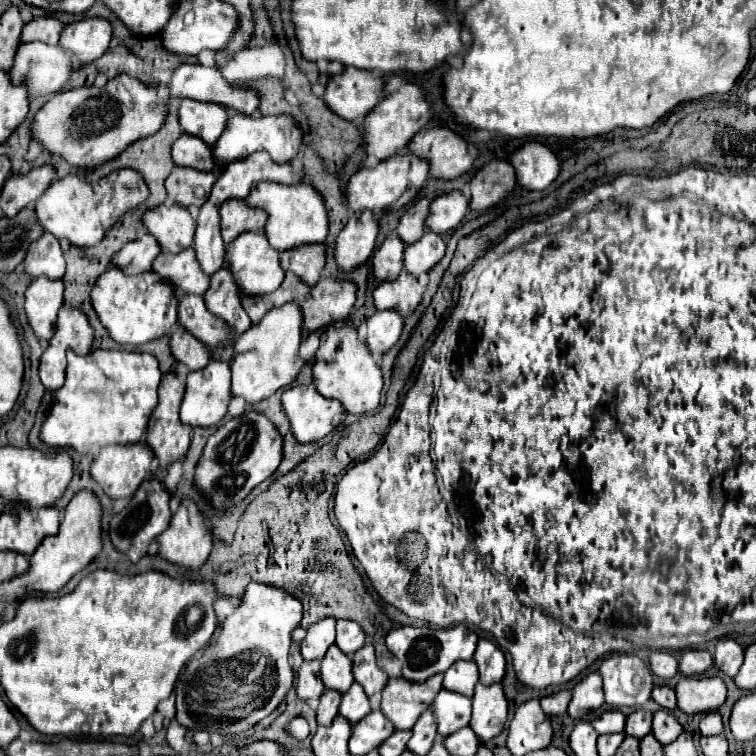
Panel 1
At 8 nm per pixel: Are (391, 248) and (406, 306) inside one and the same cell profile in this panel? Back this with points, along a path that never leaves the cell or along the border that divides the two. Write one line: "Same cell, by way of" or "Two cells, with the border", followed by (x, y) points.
Two cells, with the border (375, 284), (384, 281), (396, 280), (404, 269)

